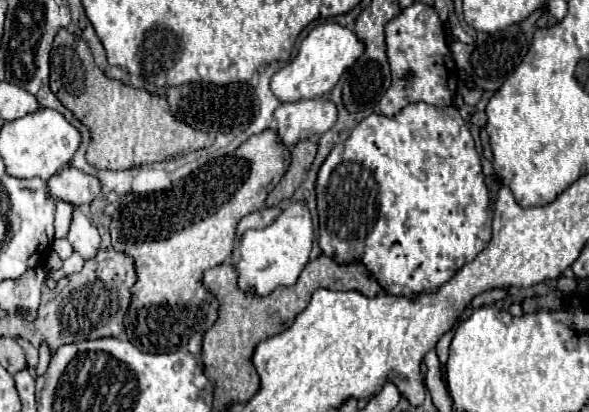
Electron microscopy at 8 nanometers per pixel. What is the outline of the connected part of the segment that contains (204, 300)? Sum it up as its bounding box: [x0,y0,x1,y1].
[111,129,289,353]

